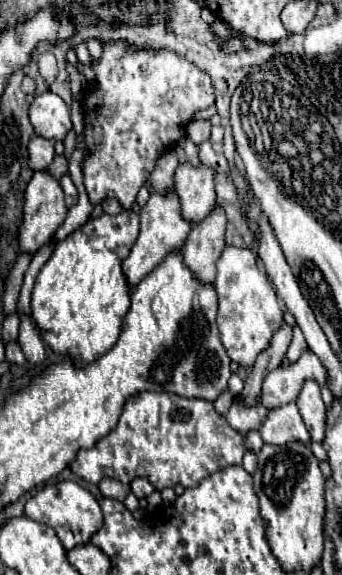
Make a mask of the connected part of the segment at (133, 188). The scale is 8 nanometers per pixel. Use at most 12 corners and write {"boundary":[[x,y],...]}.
{"boundary":[[102,47],[84,93],[84,187],[130,209],[210,77]]}

